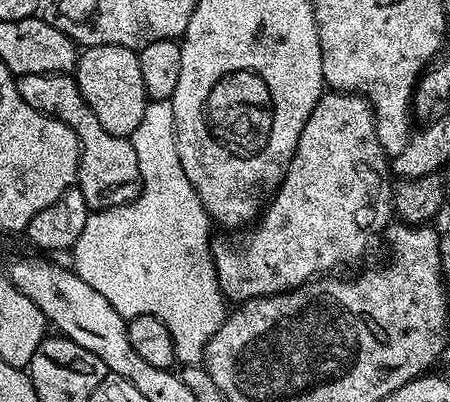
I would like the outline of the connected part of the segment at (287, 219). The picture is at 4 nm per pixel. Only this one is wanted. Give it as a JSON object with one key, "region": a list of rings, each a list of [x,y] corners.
{"region":[[[325,91],[310,118],[306,118],[306,126],[302,126],[284,181],[272,193],[254,227],[248,230],[253,232],[245,231],[241,240],[236,234],[220,234],[224,236],[211,241],[220,290],[229,301],[243,302],[301,288],[309,280],[331,273],[331,268],[362,255],[368,248],[368,239],[384,227],[387,229],[388,219],[391,221],[393,216],[390,158],[382,150],[382,142],[378,142],[371,104],[359,94]]]}

